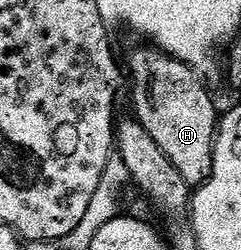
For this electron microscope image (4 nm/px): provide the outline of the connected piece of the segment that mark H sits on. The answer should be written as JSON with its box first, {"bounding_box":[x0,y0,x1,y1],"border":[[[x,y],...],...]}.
{"bounding_box":[127,48,219,188],"border":[[[145,48],[149,50],[137,50],[129,58],[129,70],[127,66],[127,82],[133,85],[133,110],[132,113],[143,124],[143,128],[147,128],[147,132],[151,132],[151,140],[155,140],[155,144],[159,144],[159,148],[163,152],[163,156],[167,156],[167,160],[171,160],[171,164],[179,171],[179,176],[183,176],[183,180],[187,180],[187,184],[191,188],[202,186],[204,182],[209,180],[213,171],[213,149],[215,148],[215,140],[217,139],[217,128],[219,125],[219,113],[217,114],[217,106],[213,103],[213,98],[209,95],[209,90],[204,86],[202,75],[198,74],[193,67],[180,62],[177,58],[172,58],[170,54],[164,54],[163,51],[156,48]]]}

